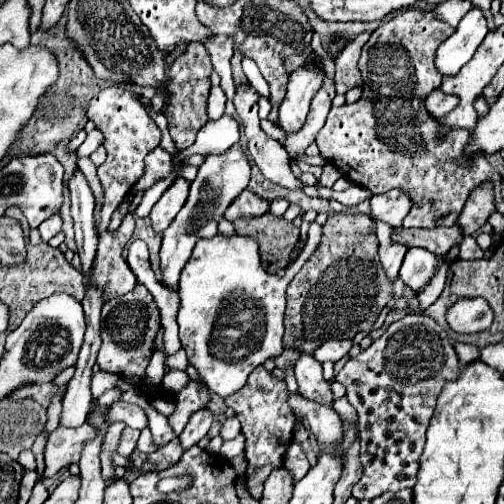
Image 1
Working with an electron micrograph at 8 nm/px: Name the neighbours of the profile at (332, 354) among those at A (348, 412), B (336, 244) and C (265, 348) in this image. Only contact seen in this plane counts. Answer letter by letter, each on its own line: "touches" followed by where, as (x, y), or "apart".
A: apart
B: touches (331, 340)
C: apart

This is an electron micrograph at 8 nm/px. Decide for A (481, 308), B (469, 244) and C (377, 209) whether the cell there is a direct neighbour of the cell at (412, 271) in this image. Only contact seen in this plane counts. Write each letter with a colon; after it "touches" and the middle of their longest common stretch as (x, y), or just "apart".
A: apart
B: apart
C: apart

